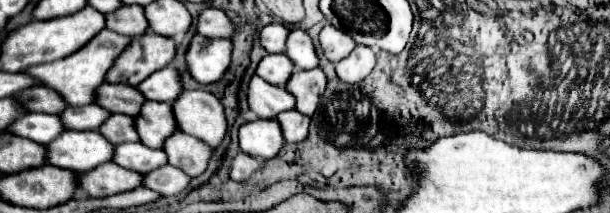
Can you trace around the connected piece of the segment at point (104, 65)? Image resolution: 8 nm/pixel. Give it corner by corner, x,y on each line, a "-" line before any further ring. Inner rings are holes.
111,30
99,32
95,40
89,40
79,52
73,52
71,56
65,56
63,60
53,60
51,64
37,64
35,68
25,68
23,74
39,80
47,88
55,88
59,96
67,100
71,106
85,106
85,104
95,104
95,90
97,86
103,84
103,76
113,64
113,60
123,52
123,48
129,44
129,38

